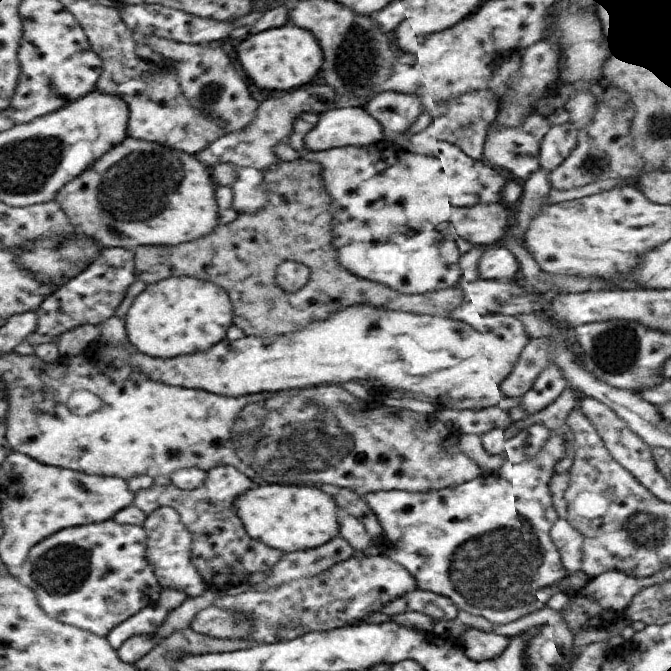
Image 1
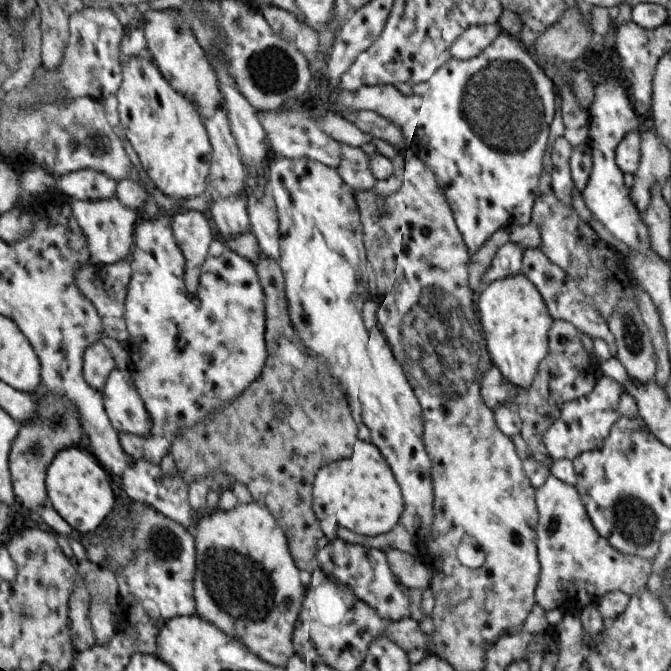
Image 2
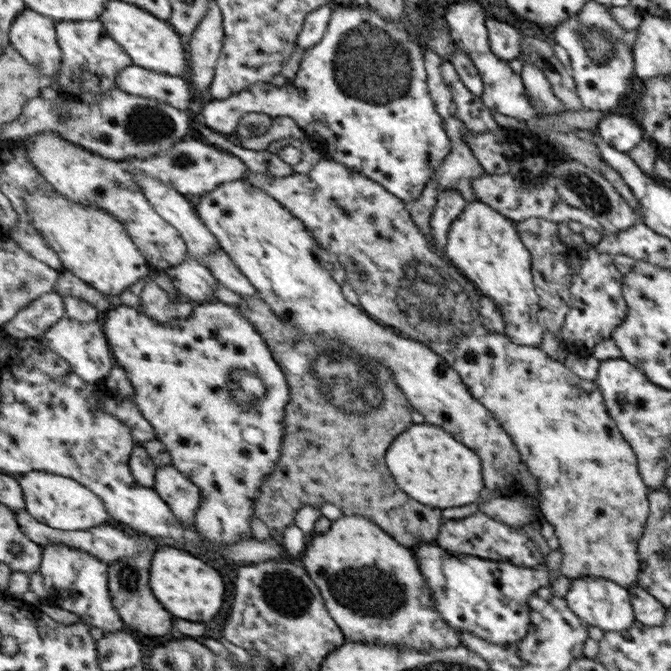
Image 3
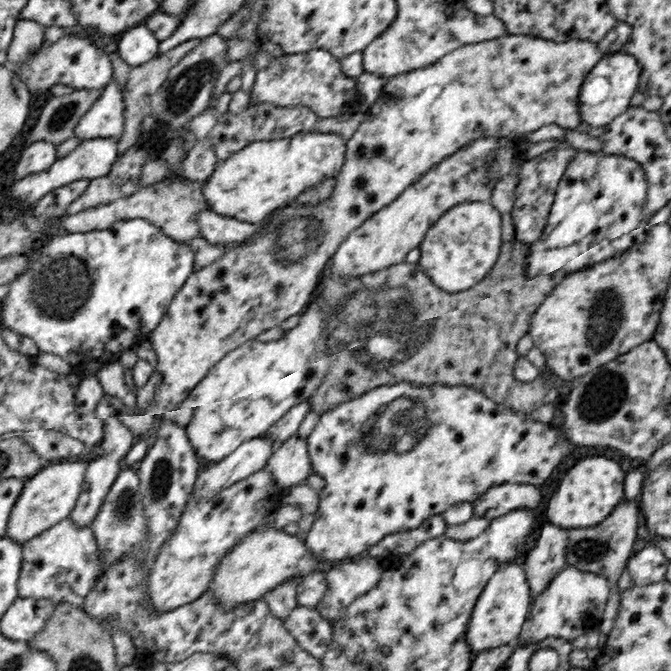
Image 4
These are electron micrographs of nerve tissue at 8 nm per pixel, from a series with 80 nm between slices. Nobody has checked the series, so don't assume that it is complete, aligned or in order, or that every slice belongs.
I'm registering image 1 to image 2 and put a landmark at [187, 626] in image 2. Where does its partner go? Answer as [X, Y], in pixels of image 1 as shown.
[116, 121]

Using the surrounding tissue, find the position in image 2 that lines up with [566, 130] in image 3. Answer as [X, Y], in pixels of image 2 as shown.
[640, 260]

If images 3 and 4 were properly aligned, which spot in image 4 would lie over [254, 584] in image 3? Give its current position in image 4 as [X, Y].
[590, 427]

